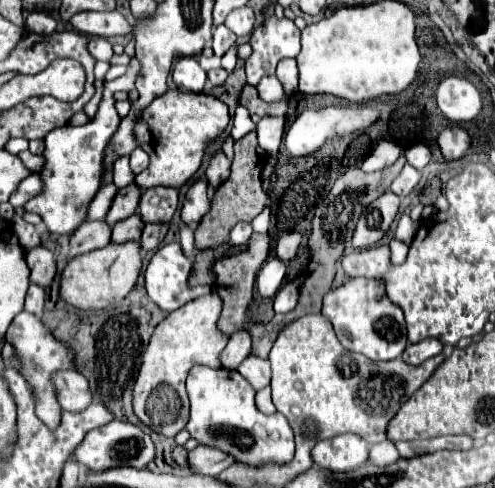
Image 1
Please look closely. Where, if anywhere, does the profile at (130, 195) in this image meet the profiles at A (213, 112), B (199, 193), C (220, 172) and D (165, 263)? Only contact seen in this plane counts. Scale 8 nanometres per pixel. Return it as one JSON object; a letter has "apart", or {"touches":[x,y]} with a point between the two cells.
{"A":{"touches":[137,185]},"B":"apart","C":"apart","D":"apart"}

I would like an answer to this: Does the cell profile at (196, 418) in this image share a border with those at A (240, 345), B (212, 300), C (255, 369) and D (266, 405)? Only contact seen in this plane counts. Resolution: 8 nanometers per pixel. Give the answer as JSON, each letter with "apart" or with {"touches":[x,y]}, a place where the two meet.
{"A":{"touches":[228,369]},"B":{"touches":[186,389]},"C":{"touches":[246,380]},"D":{"touches":[258,408]}}

